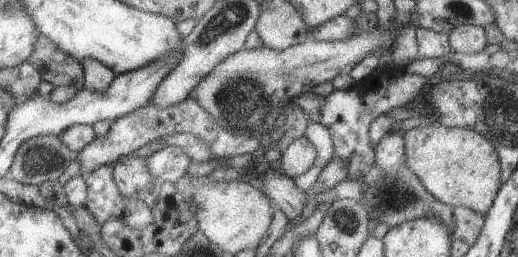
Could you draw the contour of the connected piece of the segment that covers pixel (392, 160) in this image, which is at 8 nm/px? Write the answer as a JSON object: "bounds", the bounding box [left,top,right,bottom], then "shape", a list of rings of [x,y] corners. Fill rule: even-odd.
{"bounds":[360,131,452,228],"shape":[[[389,131],[374,146],[375,164],[380,170],[385,172],[383,184],[380,187],[367,186],[362,191],[360,202],[364,205],[370,219],[376,217],[388,228],[402,224],[404,221],[428,217],[438,218],[441,222],[452,220],[451,207],[435,199],[412,174],[404,162],[405,146],[403,135],[400,131]]]}

